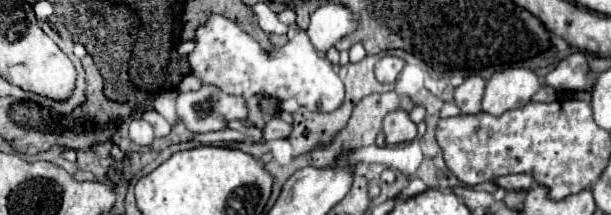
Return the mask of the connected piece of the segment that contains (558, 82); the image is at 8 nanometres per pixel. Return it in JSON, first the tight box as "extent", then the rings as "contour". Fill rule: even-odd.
{"extent":[543,52,593,92],"contour":[[[573,52],[567,58],[563,58],[543,80],[557,92],[577,92],[577,90],[591,92],[593,90],[587,56],[583,52]]]}

